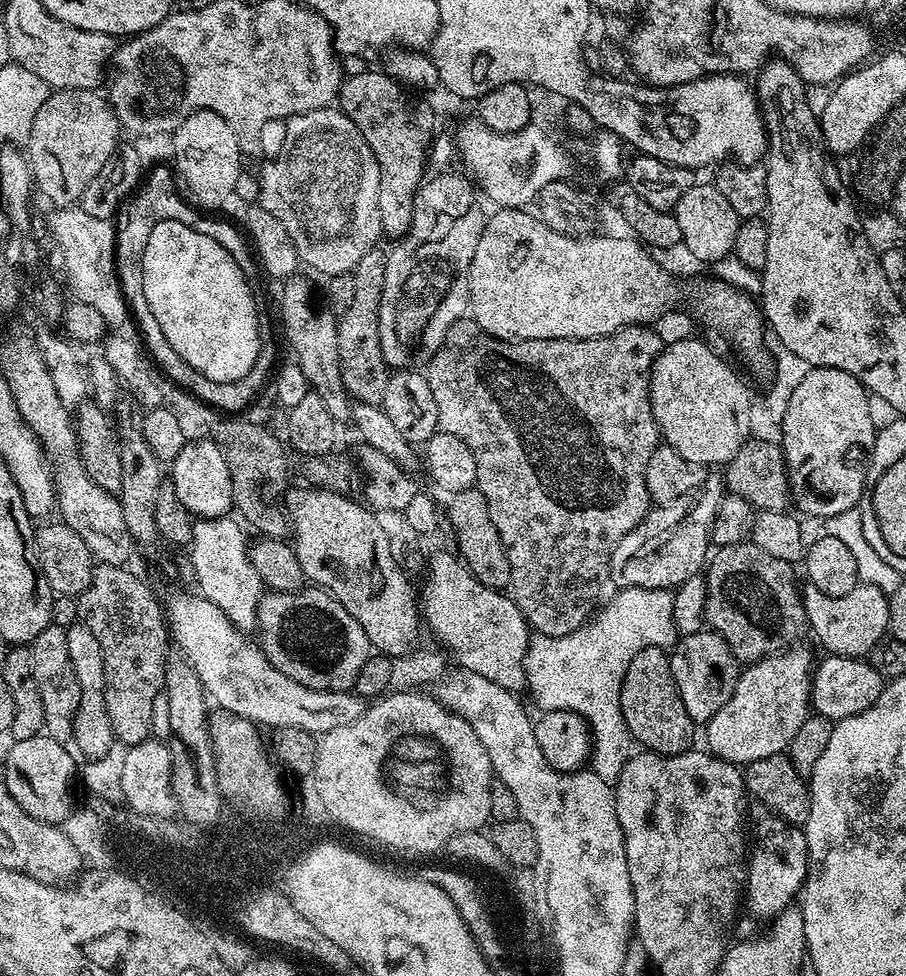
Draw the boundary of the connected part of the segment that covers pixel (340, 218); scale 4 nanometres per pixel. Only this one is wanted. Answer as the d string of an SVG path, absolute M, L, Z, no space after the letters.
M335 107L319 108L288 117L284 128L284 141L280 144L280 157L258 172L260 181L259 207L265 208L290 234L297 257L325 277L351 272L354 266L382 240L378 186L378 162L366 146L366 138L358 134L354 122Z

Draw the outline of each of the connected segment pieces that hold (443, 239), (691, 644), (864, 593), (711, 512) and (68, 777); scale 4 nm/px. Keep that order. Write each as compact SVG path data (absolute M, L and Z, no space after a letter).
M444 172L433 180L425 179L414 198L414 214L407 234L397 243L400 245L393 252L387 253L386 282L382 286L382 302L378 310L378 338L382 346L382 358L389 369L423 369L442 346L450 326L469 315L470 262L474 258L474 250L478 250L478 238L482 238L486 211L480 205L481 197L473 181L467 175L464 176Z
M701 630L689 636L680 636L670 652L674 682L678 686L678 694L682 698L682 706L686 706L686 714L690 714L693 725L704 726L726 702L730 702L730 694L734 694L734 686L742 671L741 661L726 646L726 642L717 632Z
M857 582L850 594L841 596L822 594L822 590L808 586L803 589L802 599L811 635L816 635L825 653L864 658L875 644L885 639L888 632L888 596L878 590L876 584Z
M711 480L707 481L706 487L695 497L697 500L693 504L677 502L663 510L649 511L637 528L630 530L630 534L626 534L619 540L614 546L608 563L608 575L611 583L616 583L617 589L666 588L672 590L677 584L686 582L686 578L701 575L710 556L708 540L710 544L716 515L720 513L720 503L724 501L726 495L721 481Z
M47 734L17 740L11 746L13 748L4 760L2 779L6 782L14 802L18 802L18 806L22 806L22 810L26 810L30 818L60 826L74 809L72 779L76 780L78 776L77 757L71 752L72 757L65 745Z

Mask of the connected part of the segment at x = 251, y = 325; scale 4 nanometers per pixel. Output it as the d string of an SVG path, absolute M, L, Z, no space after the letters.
M158 222L150 230L146 254L142 254L142 290L146 290L146 302L158 326L162 326L166 342L174 346L178 358L193 368L197 376L210 378L210 382L234 382L250 374L262 343L252 287L242 270L238 270L238 262L214 238L206 238L197 228L182 226L182 222Z

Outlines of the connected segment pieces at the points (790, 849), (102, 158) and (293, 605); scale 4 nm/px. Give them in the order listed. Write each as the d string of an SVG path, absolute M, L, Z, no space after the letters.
M765 815L765 820L756 828L756 845L751 845L750 855L746 860L748 878L746 881L746 908L756 916L771 918L786 910L804 891L804 880L808 876L808 843L803 827L787 824L779 816Z
M91 88L53 91L46 102L42 102L42 110L34 114L26 141L26 155L35 191L39 195L41 192L56 208L75 205L98 170L106 166L106 158L114 154L121 140L122 129L118 118L99 91Z
M305 586L296 592L265 591L257 606L255 627L260 630L258 643L264 649L264 657L271 662L286 678L294 678L302 686L310 690L326 690L327 692L347 692L355 689L358 673L366 666L372 643L366 638L366 630L354 622L350 610L342 606L323 588Z

